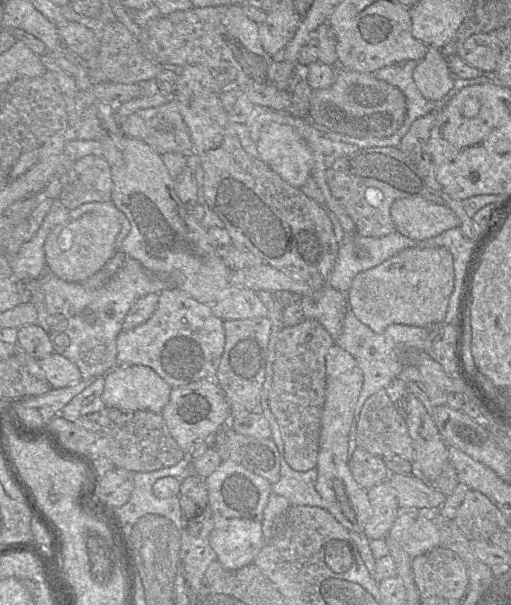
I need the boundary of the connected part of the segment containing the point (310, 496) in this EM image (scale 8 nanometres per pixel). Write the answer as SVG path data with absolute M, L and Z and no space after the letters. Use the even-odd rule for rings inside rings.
M282 456L280 479L272 484L272 493L284 496L291 505L308 505L323 508L323 500L315 489L317 468L305 472L293 470Z

